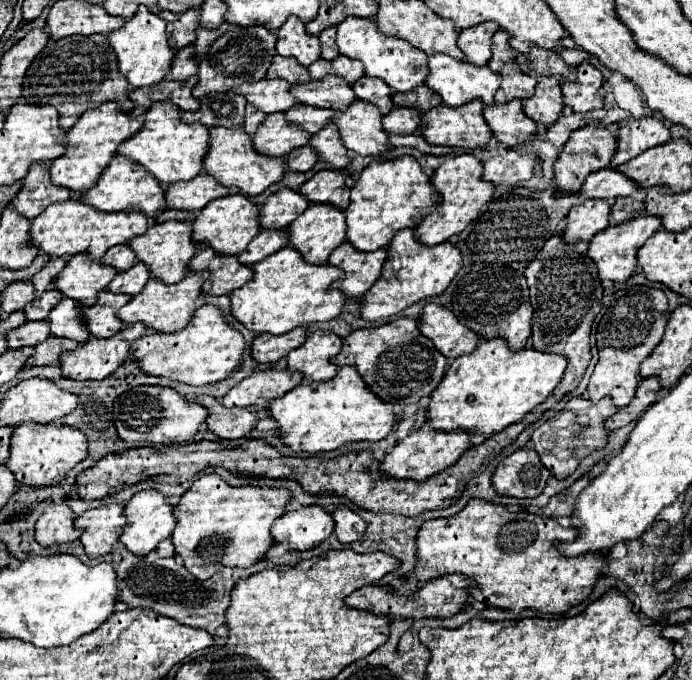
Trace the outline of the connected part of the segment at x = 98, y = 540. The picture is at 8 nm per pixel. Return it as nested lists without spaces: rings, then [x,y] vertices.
[[[120,502],[92,508],[74,520],[74,528],[82,530],[80,542],[90,558],[108,554],[112,544],[120,538],[122,526],[124,506]]]

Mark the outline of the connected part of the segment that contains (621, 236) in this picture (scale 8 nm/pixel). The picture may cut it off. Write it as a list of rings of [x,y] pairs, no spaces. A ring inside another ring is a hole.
[[[642,216],[642,218],[634,218],[634,222],[626,222],[624,226],[608,226],[606,230],[598,232],[590,244],[588,244],[588,256],[594,260],[596,268],[598,268],[598,276],[600,280],[612,280],[612,282],[626,282],[634,268],[636,268],[636,252],[638,248],[650,238],[654,236],[654,232],[658,232],[662,226],[660,218],[654,216]]]

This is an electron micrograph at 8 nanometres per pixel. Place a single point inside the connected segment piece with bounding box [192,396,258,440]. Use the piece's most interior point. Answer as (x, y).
(230, 423)

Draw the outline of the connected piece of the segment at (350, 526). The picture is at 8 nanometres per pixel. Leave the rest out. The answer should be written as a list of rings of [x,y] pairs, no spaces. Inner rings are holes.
[[[338,506],[338,508],[332,512],[332,520],[334,520],[334,524],[336,524],[336,528],[334,528],[336,538],[338,538],[342,544],[360,540],[360,538],[364,536],[366,522],[364,522],[356,512],[352,512],[350,508]]]

